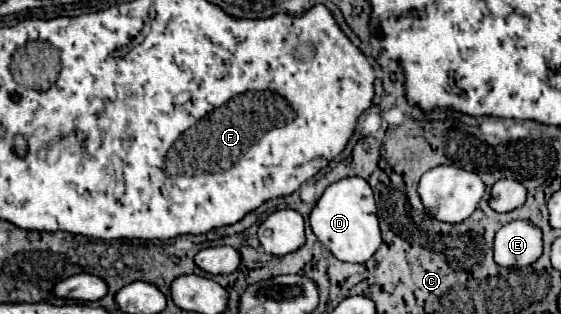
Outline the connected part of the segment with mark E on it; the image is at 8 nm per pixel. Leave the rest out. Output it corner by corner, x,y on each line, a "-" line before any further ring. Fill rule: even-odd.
514,220
496,232
494,260
500,266
530,266
542,254
542,230
528,220

